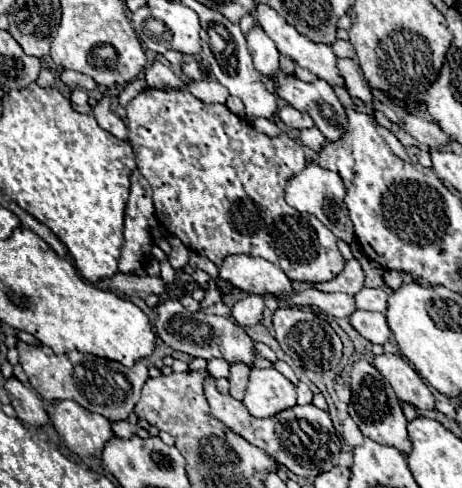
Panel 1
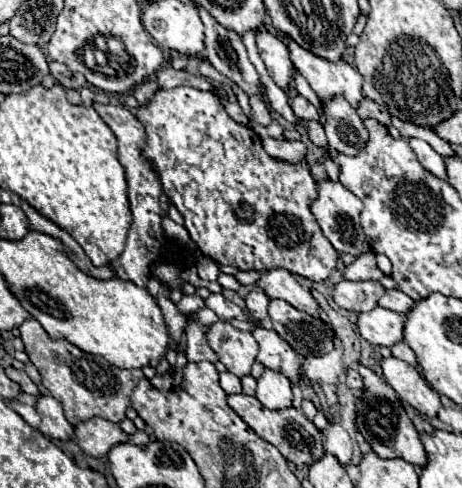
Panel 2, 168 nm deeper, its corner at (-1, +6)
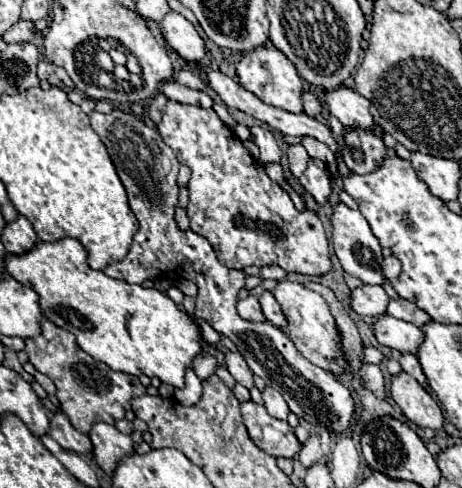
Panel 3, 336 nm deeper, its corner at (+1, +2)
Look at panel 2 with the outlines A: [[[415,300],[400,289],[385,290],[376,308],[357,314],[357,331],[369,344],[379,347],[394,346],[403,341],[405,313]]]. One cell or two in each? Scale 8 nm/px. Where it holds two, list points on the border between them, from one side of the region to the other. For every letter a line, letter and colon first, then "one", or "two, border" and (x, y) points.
A: two, border (376, 305), (390, 309), (404, 314)

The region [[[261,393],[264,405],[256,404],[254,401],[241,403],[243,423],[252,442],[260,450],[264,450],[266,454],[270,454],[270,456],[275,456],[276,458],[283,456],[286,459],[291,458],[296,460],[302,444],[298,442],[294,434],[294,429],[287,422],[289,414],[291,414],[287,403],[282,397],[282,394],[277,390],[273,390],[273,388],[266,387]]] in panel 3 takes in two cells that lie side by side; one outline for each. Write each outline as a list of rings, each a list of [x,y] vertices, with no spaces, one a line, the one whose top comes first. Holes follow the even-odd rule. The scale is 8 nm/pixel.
[[[266,387],[263,390],[262,397],[264,401],[264,407],[270,416],[278,418],[278,420],[287,421],[290,413],[287,403],[285,402],[282,394],[273,388]]]
[[[254,401],[241,403],[241,415],[252,442],[260,450],[276,458],[297,459],[302,444],[287,421],[270,416],[264,405]]]

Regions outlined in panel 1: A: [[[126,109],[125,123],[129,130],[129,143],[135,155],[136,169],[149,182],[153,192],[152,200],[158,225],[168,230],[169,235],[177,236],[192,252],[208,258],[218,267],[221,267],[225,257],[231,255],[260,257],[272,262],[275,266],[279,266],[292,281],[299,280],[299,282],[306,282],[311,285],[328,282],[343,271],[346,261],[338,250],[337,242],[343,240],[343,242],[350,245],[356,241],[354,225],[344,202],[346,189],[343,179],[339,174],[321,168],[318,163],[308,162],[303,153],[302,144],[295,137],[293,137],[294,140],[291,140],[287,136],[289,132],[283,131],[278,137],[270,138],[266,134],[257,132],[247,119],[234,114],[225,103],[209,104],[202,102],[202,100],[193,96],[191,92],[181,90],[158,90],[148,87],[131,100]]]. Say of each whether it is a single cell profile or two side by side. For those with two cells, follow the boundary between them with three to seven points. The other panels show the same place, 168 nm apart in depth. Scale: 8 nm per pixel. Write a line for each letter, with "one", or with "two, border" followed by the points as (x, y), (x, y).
A: two, border (308, 162), (285, 185), (284, 199), (297, 210), (314, 215), (338, 240)

